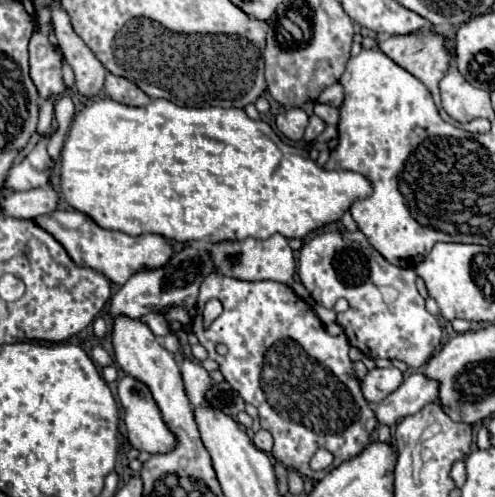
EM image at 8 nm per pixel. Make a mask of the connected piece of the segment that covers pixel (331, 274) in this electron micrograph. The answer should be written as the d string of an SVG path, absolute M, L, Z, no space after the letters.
M324 233L308 241L300 249L298 259L298 273L304 287L310 291L312 299L328 309L336 305L338 299L346 299L350 303L350 309L338 315L338 323L344 327L344 333L350 341L350 345L358 347L368 357L386 357L386 359L400 359L408 363L412 369L418 369L426 365L426 361L434 355L434 351L440 345L442 329L438 325L438 319L430 315L424 307L424 299L420 297L416 289L416 273L412 267L396 267L388 263L372 245L354 241L346 241L340 233Z

